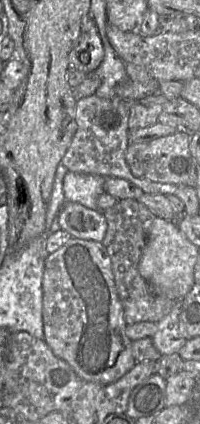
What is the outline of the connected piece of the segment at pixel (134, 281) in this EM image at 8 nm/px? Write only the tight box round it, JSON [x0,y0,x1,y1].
[102,199,174,325]

